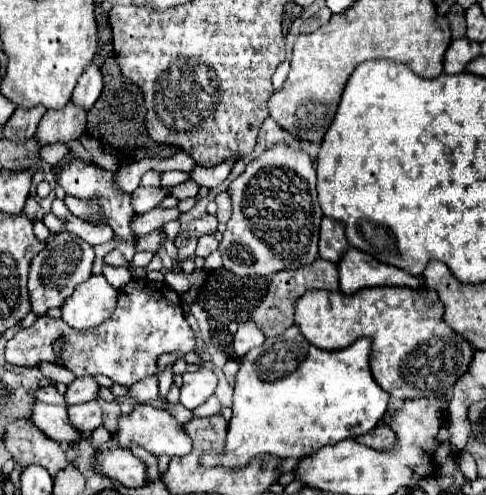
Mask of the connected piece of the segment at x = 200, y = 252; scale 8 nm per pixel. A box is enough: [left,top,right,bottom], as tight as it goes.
[196,235,218,257]

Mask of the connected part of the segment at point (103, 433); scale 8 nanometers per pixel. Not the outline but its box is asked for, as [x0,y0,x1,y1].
[90,427,110,447]

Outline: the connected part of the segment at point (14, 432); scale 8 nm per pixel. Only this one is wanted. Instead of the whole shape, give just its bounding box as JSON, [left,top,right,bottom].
[4,421,70,477]

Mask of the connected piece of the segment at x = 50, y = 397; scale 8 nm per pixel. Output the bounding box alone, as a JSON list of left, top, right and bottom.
[36,385,64,405]

